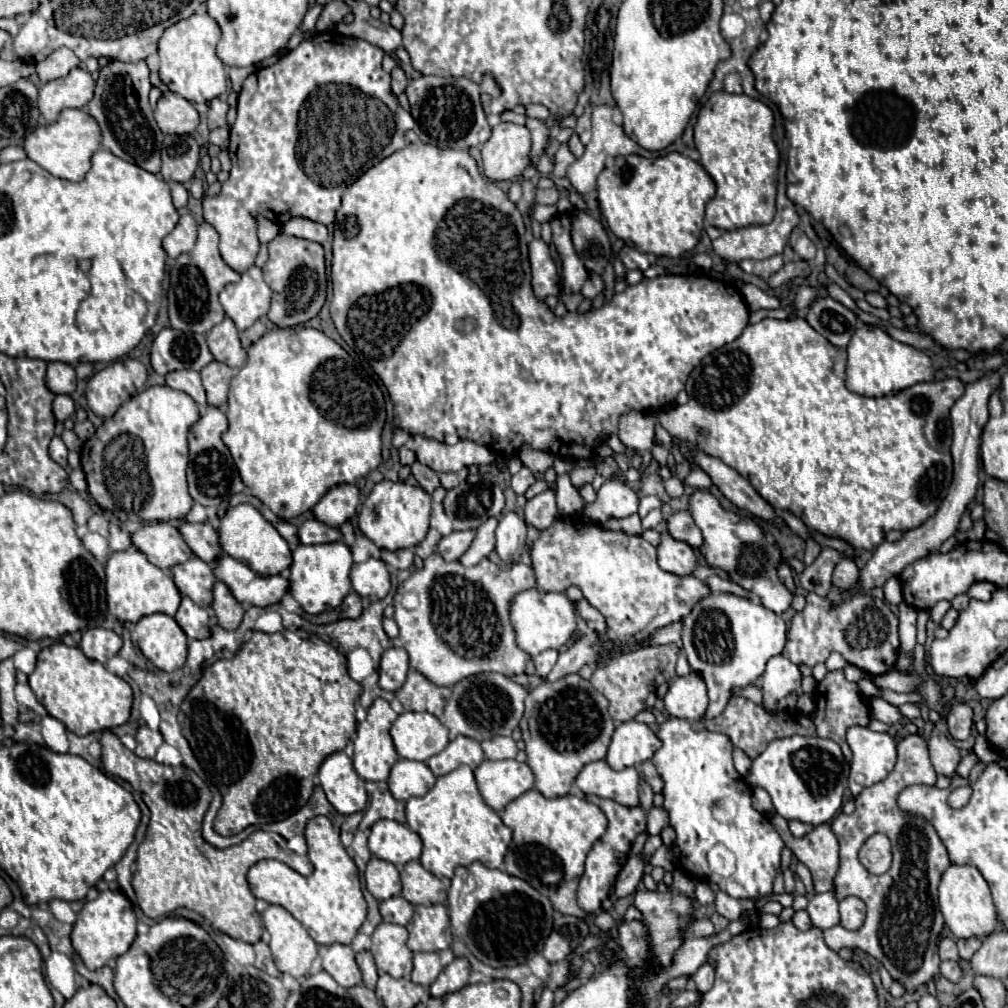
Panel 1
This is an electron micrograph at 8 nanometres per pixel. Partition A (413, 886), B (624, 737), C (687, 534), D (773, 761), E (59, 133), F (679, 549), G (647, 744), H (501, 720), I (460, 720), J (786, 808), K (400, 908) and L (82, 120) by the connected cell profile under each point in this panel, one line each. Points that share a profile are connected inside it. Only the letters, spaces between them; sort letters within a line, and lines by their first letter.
A
B G
C
D J
E L
F
H I
K

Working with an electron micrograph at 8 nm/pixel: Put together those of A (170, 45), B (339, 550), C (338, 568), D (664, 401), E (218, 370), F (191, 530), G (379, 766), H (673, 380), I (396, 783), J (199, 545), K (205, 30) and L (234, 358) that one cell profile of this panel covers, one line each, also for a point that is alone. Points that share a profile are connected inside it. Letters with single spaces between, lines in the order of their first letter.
A K
B C
D H
E
F J
G
I
L

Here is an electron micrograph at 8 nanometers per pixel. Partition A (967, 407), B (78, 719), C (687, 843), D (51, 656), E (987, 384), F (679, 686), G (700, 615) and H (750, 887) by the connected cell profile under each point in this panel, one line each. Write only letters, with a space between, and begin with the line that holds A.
A E
B D
C H
F
G

